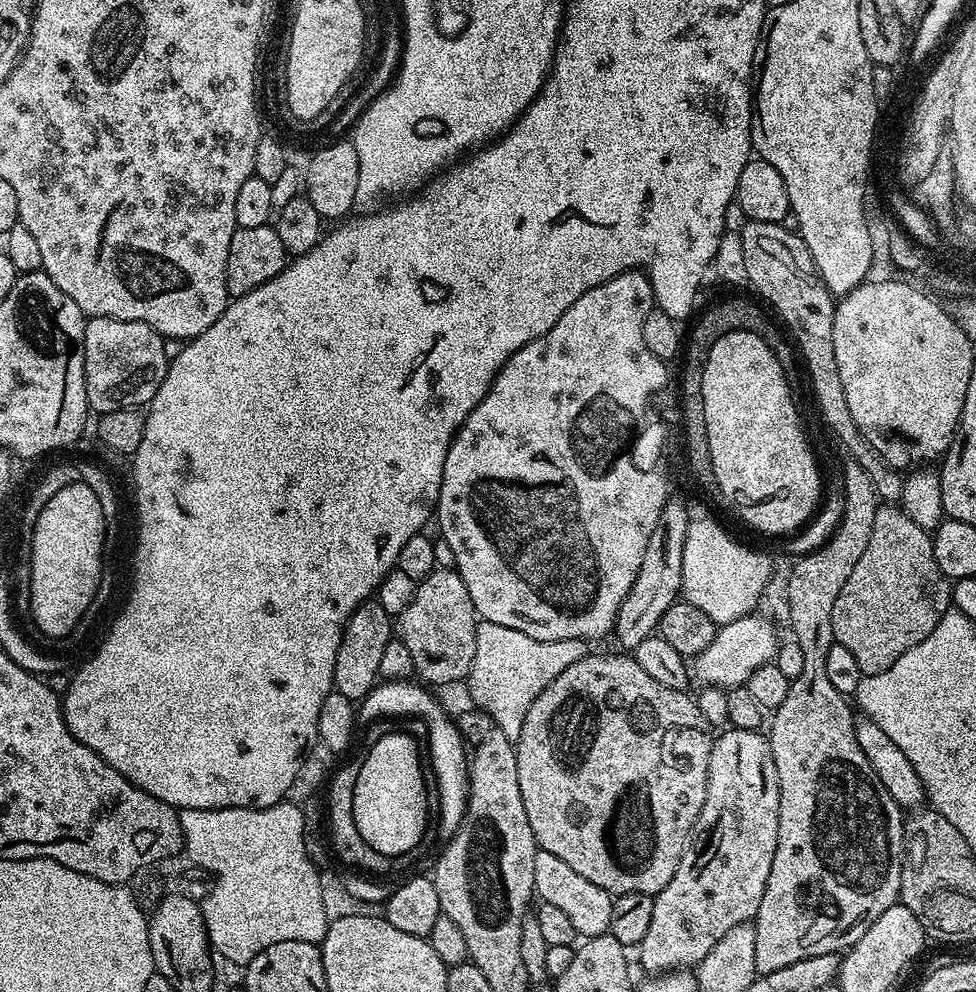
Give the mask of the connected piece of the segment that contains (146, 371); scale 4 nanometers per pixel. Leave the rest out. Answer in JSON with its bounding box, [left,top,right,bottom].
[84,316,170,414]

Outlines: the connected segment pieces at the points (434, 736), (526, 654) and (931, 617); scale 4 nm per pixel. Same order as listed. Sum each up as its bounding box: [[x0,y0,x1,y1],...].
[[358,680,468,842],[466,620,586,742],[832,503,952,677]]

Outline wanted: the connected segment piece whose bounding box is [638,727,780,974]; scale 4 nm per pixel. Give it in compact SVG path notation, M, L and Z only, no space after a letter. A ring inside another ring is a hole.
M729 727L713 739L706 794L708 797L702 806L702 814L692 832L692 839L689 840L688 847L684 849L684 857L678 862L678 870L674 870L674 878L670 878L668 885L654 896L654 915L650 917L646 938L642 938L642 942L638 946L640 964L648 971L648 974L667 974L673 970L688 970L693 966L699 966L702 958L706 958L706 954L710 954L710 950L714 950L714 946L718 946L718 938L726 938L726 934L730 930L734 930L734 926L755 921L756 911L762 902L762 894L766 890L766 882L770 878L770 866L774 862L774 850L778 846L780 787L778 786L778 770L774 766L774 754L770 750L770 742L763 731Z

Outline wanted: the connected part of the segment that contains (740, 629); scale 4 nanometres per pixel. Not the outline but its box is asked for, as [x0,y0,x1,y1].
[694,614,780,687]

